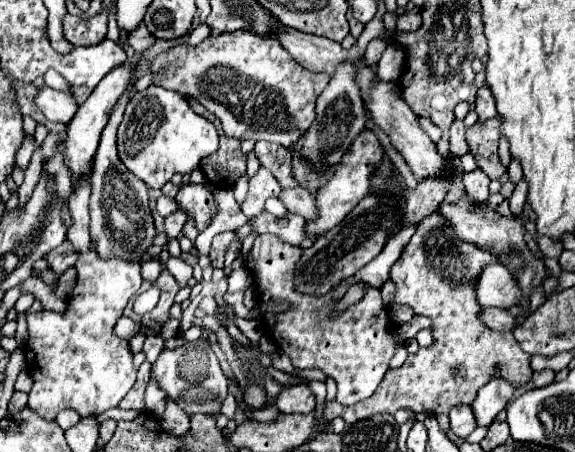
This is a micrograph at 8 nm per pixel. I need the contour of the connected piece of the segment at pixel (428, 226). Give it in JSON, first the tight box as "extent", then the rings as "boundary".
{"extent":[326,214,532,424],"boundary":[[[432,214],[424,218],[390,270],[390,278],[396,284],[394,302],[408,304],[416,314],[432,318],[434,344],[420,348],[418,354],[410,354],[400,368],[390,368],[368,400],[346,408],[338,402],[326,402],[326,422],[340,416],[346,424],[356,424],[380,412],[394,414],[400,408],[448,414],[456,404],[472,404],[476,392],[496,374],[518,388],[530,382],[532,368],[528,366],[528,354],[516,344],[512,332],[490,330],[478,320],[480,304],[476,302],[474,280],[484,264],[490,264],[494,258],[452,234],[450,224],[442,216]]]}

